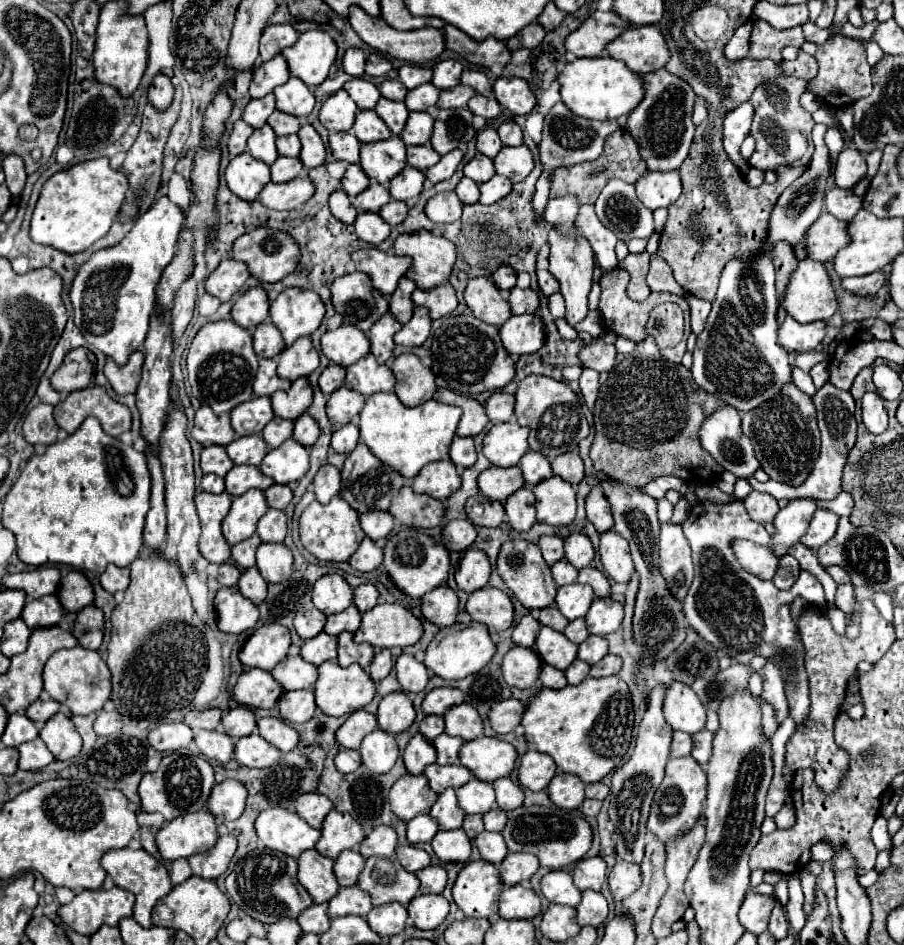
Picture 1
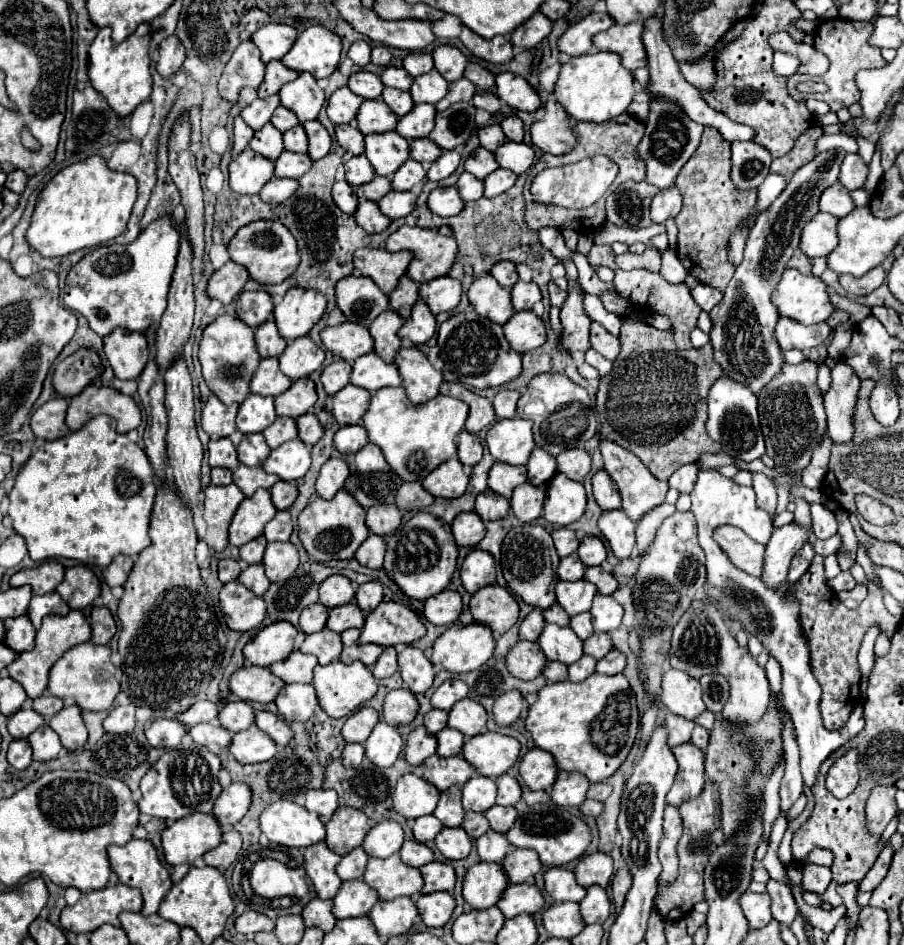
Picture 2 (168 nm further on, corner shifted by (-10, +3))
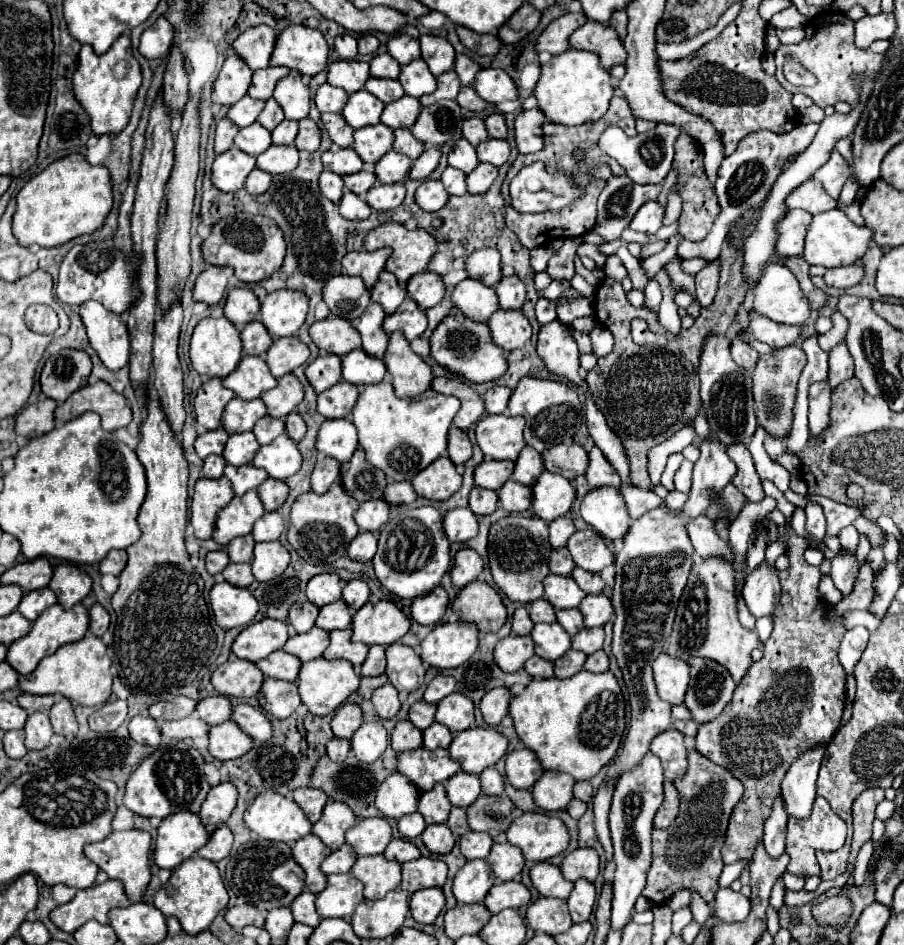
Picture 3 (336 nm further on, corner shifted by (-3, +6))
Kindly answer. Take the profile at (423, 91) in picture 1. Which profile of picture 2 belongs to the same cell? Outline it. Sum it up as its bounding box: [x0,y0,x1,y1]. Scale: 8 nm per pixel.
[409,70,449,104]

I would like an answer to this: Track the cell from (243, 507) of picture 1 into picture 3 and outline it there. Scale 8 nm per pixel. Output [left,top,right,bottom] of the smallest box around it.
[214,491,264,545]

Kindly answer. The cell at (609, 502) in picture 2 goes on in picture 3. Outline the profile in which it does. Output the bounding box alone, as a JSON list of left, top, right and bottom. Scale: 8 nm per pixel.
[586,447,620,489]

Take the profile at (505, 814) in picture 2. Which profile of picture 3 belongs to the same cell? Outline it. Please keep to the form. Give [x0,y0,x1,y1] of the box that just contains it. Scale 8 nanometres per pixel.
[468,795,512,837]

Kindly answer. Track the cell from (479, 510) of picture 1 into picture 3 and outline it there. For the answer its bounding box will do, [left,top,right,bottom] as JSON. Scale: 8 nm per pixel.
[468,487,498,515]

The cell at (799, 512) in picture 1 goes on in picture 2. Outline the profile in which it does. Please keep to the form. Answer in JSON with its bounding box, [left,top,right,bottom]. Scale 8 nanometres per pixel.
[763,522,811,590]

